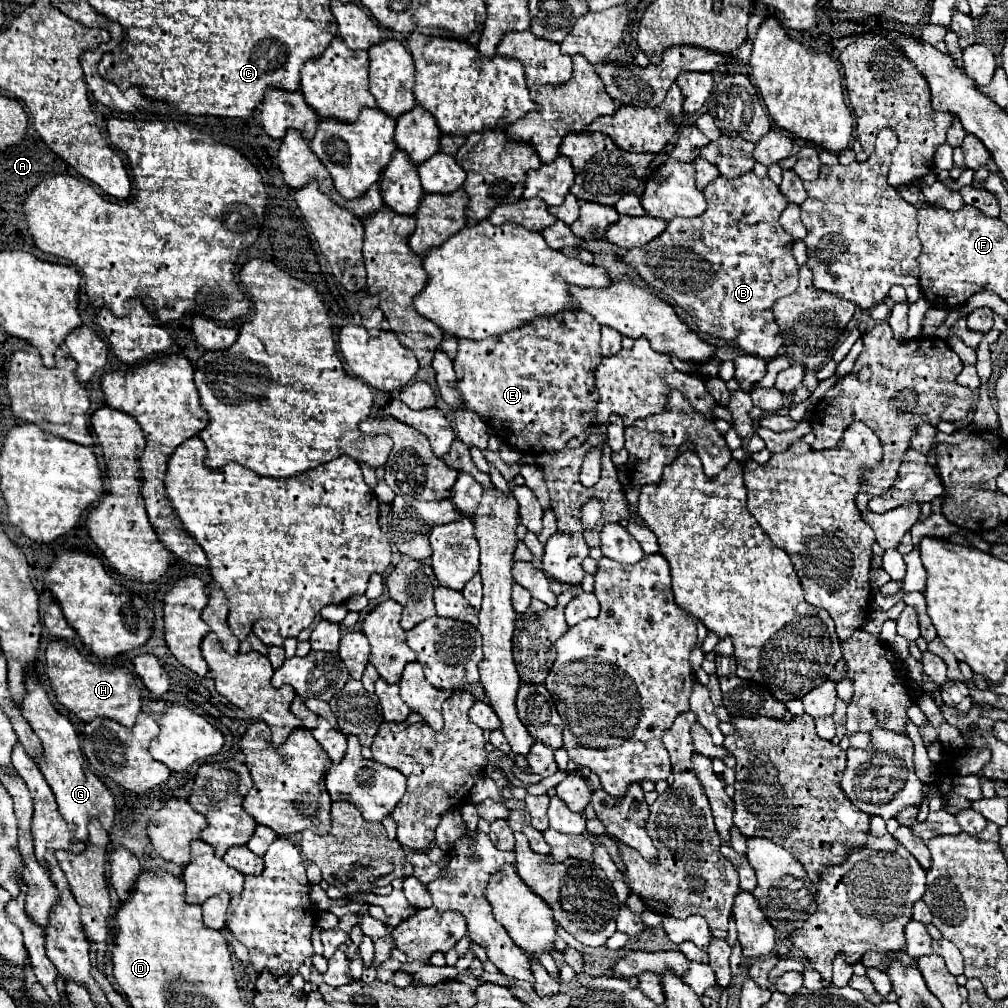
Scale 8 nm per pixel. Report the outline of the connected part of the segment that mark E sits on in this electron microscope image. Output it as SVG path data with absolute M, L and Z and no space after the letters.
M575 310L551 316L551 320L523 324L523 328L505 332L503 336L491 336L487 340L459 340L459 352L453 366L457 372L457 392L463 398L463 406L485 418L495 436L521 454L537 456L545 450L567 448L571 438L591 432L595 424L595 368L601 362L599 330L601 326L591 314Z

